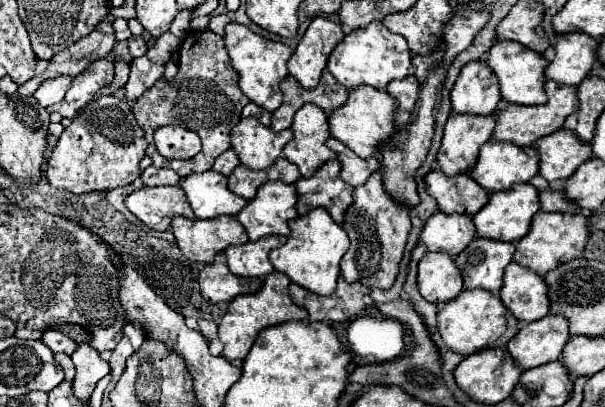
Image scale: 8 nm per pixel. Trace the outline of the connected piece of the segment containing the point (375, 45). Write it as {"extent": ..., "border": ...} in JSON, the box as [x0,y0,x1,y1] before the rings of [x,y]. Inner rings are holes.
{"extent":[328,20,410,90],"border":[[[374,20],[366,28],[354,30],[346,34],[346,38],[334,48],[328,60],[328,70],[332,76],[346,86],[348,90],[358,88],[358,86],[372,86],[376,90],[384,90],[388,82],[396,78],[406,78],[410,74],[410,48],[406,46],[406,40],[398,34],[392,34],[388,28],[384,28],[382,22]]]}

